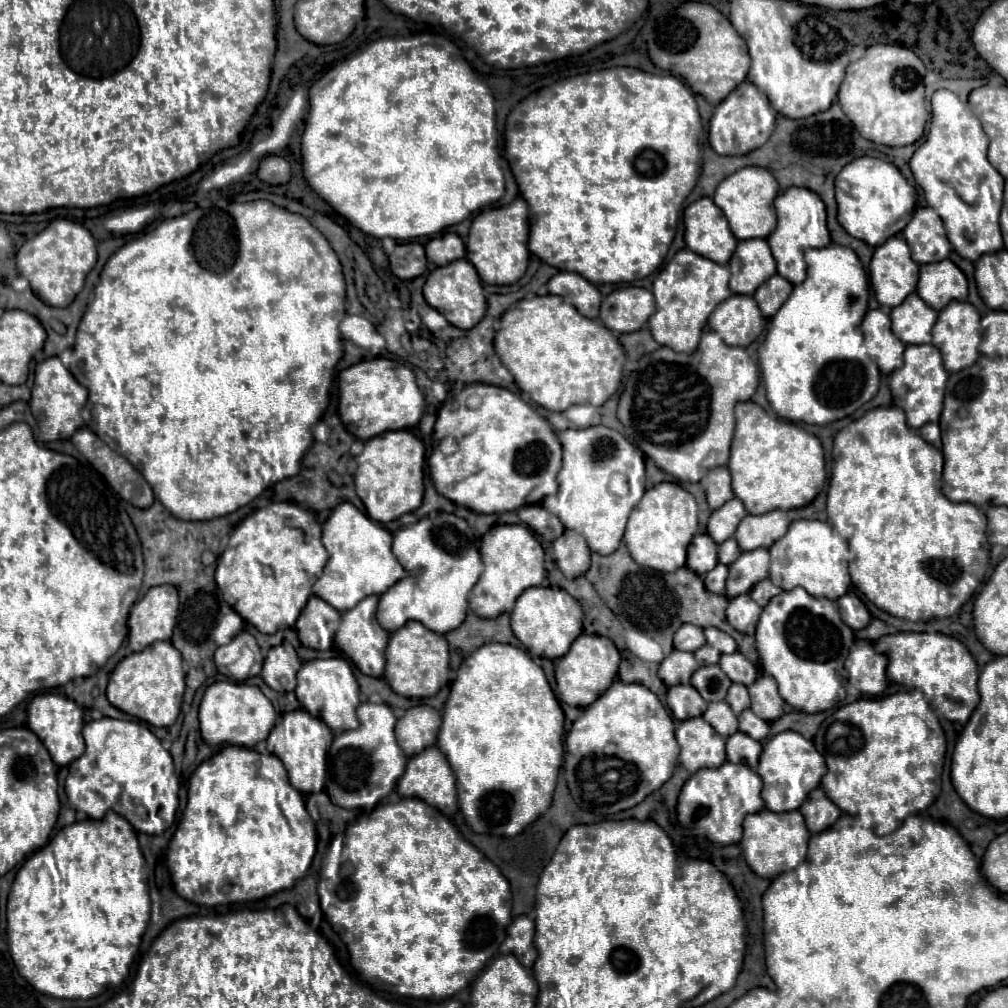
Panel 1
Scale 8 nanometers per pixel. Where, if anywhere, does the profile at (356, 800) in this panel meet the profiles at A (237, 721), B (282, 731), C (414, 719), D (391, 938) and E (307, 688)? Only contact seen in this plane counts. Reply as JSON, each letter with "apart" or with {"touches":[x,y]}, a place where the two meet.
{"A":"apart","B":{"touches":[327,762]},"C":{"touches":[396,740]},"D":{"touches":[375,807]},"E":{"touches":[357,718]}}

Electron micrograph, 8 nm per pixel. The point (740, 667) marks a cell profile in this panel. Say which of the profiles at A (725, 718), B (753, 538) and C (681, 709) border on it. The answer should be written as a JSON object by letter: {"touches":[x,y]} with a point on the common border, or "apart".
{"A":"apart","B":"apart","C":"apart"}

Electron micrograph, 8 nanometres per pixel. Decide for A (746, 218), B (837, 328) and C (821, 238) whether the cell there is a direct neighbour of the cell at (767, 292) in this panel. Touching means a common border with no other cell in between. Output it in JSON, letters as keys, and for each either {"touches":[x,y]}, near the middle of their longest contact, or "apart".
{"A":"apart","B":{"touches":[783,303]},"C":{"touches":[785,278]}}

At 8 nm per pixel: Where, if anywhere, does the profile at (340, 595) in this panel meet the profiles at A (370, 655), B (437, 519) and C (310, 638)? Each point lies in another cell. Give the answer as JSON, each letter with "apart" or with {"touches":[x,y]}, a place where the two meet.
{"A":{"touches":[360,601]},"B":{"touches":[399,564]},"C":{"touches":[328,603]}}

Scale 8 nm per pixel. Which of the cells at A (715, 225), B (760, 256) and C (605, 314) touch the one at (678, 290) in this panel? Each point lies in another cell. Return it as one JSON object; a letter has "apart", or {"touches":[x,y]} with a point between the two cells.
{"A":{"touches":[705,257]},"B":{"touches":[729,279]},"C":{"touches":[655,305]}}

